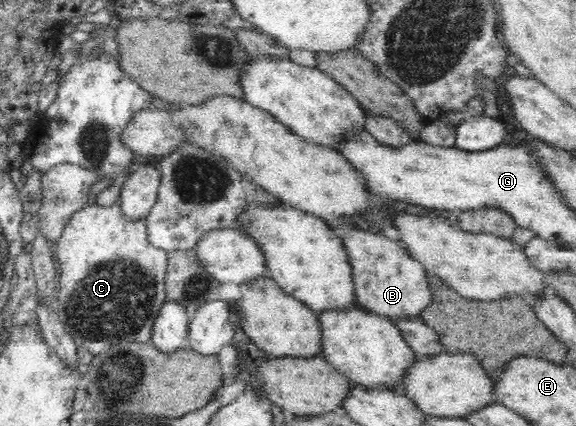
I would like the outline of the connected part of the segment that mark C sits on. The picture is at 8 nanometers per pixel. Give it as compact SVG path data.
M118 200L110 204L110 206L100 206L94 203L92 206L85 206L79 211L74 212L71 219L67 222L61 237L55 242L55 254L58 258L60 267L60 278L58 281L59 287L57 290L57 298L54 300L54 308L60 321L64 324L66 332L75 340L77 346L85 347L92 355L100 354L108 350L108 346L112 343L119 343L122 341L130 342L150 342L152 341L152 334L154 332L154 322L160 314L160 310L166 300L166 272L168 264L168 253L159 246L152 245L150 237L148 237L147 217L142 218L128 218L124 213L122 203Z

